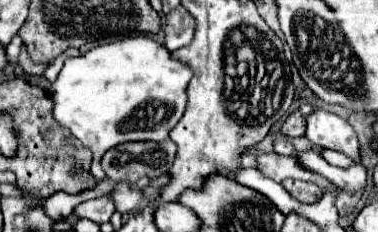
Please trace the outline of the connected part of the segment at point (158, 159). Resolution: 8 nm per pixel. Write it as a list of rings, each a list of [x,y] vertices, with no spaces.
[[[172,140],[158,142],[126,142],[102,156],[102,168],[110,180],[136,182],[142,176],[156,178],[170,170],[176,156]]]

